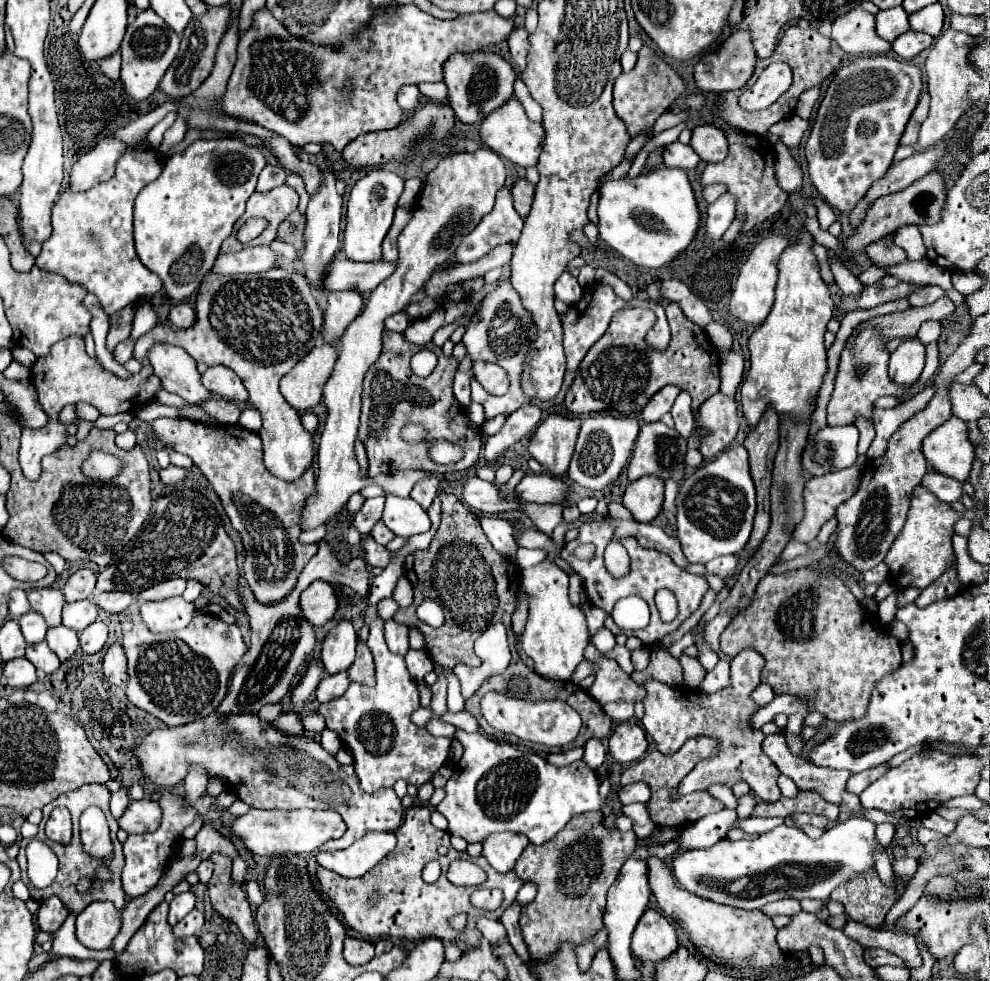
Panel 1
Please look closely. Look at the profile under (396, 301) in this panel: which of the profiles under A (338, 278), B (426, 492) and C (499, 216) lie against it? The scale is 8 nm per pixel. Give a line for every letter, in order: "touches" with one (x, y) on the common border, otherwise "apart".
A: touches (388, 277)
B: touches (417, 482)
C: touches (476, 225)

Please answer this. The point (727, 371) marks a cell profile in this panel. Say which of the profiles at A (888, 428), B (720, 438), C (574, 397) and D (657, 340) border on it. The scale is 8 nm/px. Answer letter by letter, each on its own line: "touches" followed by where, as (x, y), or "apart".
A: apart
B: touches (726, 395)
C: touches (720, 374)
D: apart

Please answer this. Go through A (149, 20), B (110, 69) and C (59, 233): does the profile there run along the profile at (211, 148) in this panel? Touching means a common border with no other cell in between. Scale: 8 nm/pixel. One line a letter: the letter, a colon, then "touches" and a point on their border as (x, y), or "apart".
A: apart
B: apart
C: touches (132, 229)

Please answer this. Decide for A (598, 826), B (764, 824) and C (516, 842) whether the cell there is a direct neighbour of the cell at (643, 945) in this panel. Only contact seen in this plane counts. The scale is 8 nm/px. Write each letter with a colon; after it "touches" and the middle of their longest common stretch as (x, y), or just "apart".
A: apart
B: apart
C: apart

